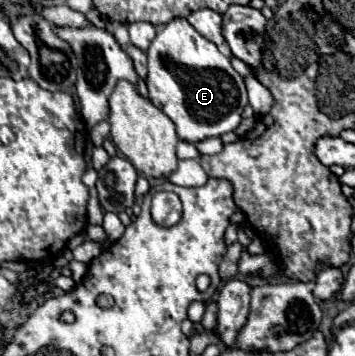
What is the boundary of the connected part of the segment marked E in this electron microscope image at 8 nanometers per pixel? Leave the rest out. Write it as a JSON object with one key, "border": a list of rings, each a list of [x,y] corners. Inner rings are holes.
{"border":[[[184,19],[166,23],[150,43],[146,85],[152,103],[176,123],[178,137],[194,145],[208,137],[236,131],[248,105],[244,79],[236,73],[230,59]]]}

